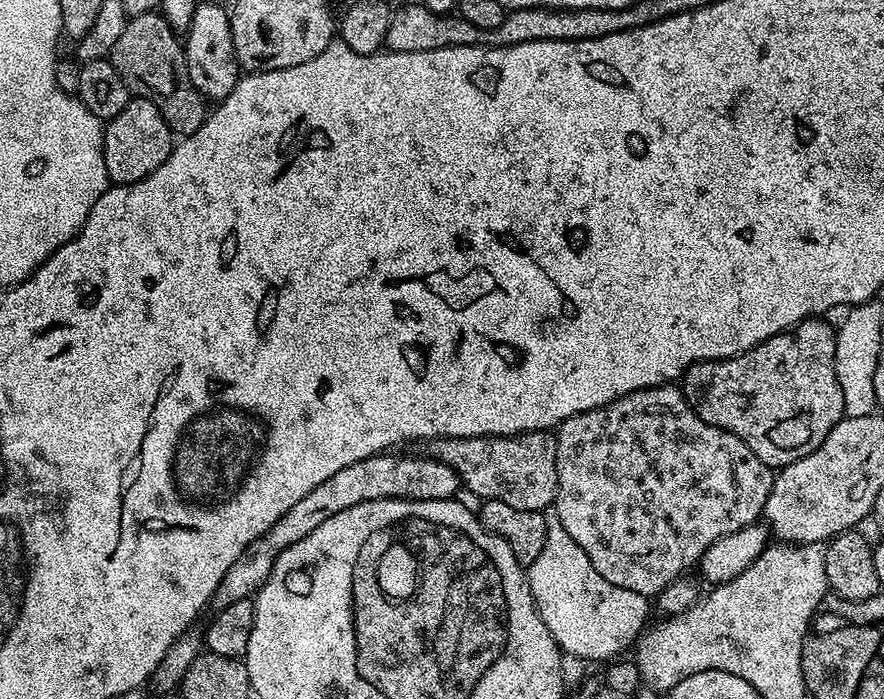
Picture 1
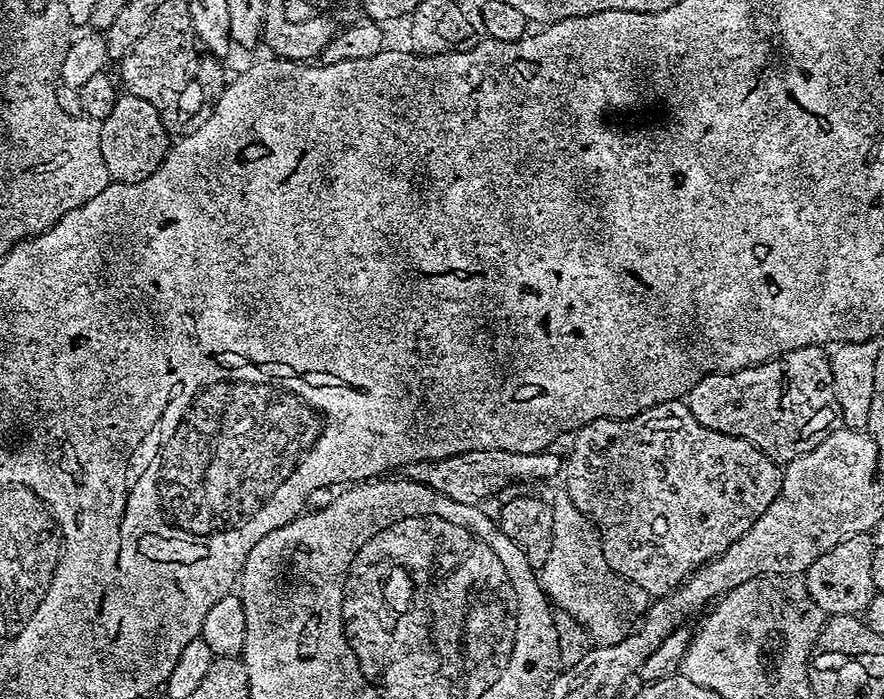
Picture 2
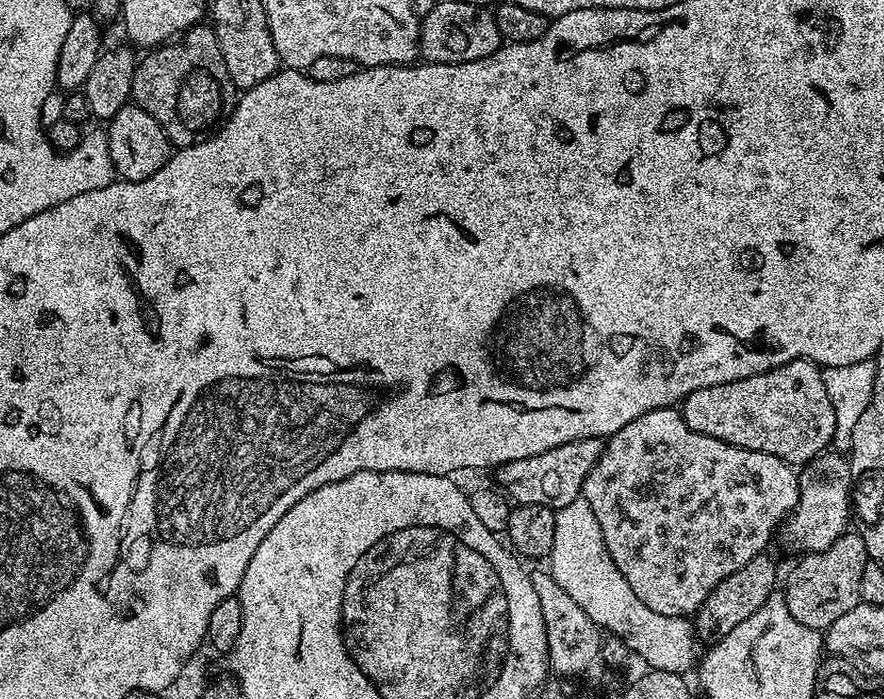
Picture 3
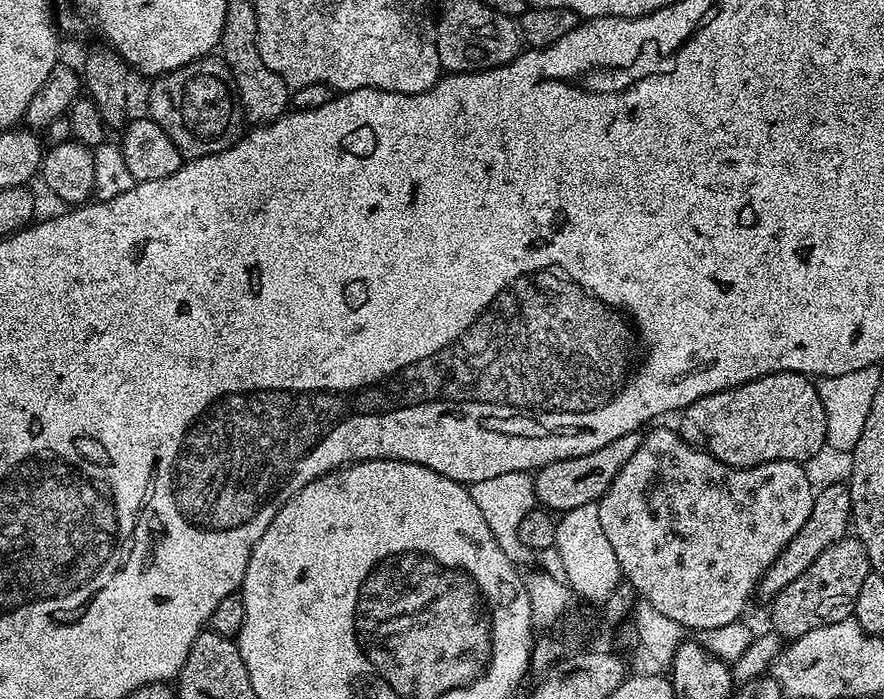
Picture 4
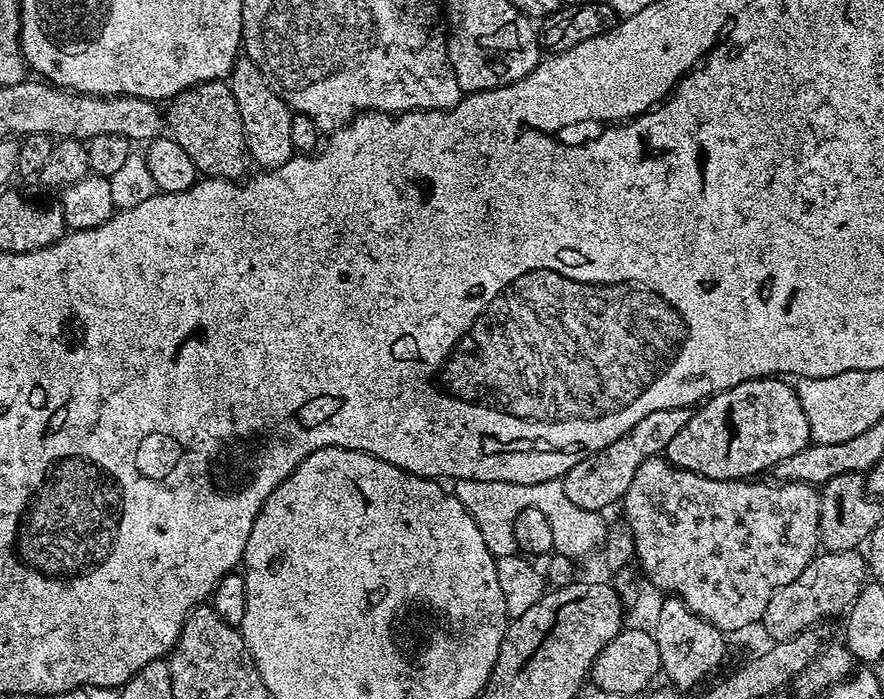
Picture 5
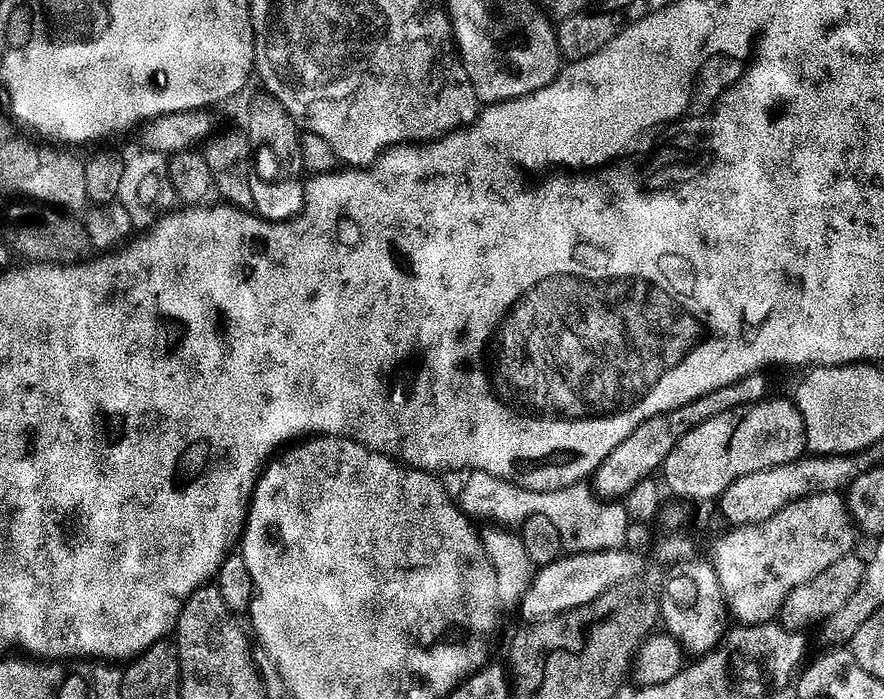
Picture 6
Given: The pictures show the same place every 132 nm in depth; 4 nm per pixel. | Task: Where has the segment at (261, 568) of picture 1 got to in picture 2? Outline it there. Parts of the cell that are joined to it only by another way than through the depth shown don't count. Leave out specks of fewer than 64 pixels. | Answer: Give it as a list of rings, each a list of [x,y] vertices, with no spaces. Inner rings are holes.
[[[470,450],[466,454],[454,454],[450,458],[414,462],[407,465],[406,476],[446,498],[454,498],[454,502],[480,506],[485,503],[483,500],[498,495],[511,484],[548,480],[555,472],[557,475],[561,471],[562,460],[554,453],[552,450],[534,454],[518,454],[510,450]]]

